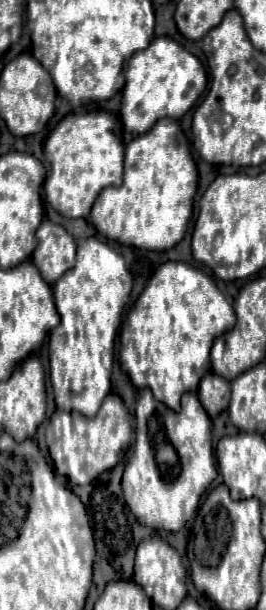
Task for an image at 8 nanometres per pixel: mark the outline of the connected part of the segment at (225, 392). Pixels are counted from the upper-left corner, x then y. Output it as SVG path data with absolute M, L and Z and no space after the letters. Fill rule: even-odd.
M207 373L199 385L199 401L209 413L209 417L217 417L221 411L227 409L231 397L229 381L215 373Z

